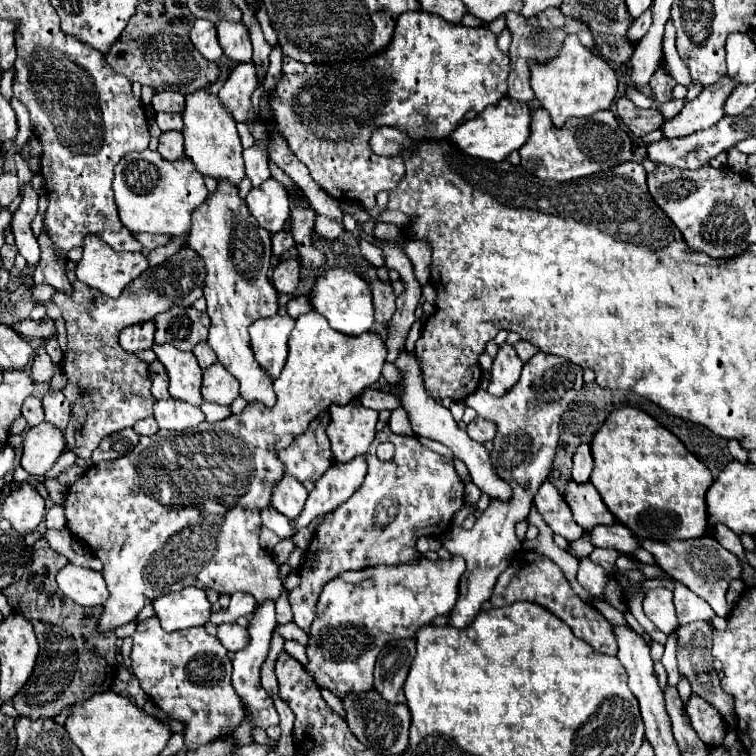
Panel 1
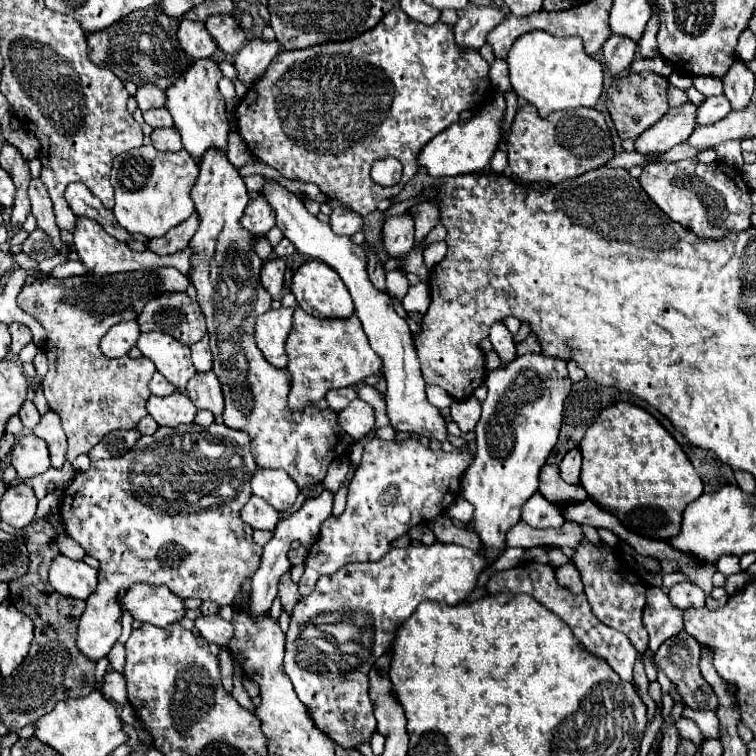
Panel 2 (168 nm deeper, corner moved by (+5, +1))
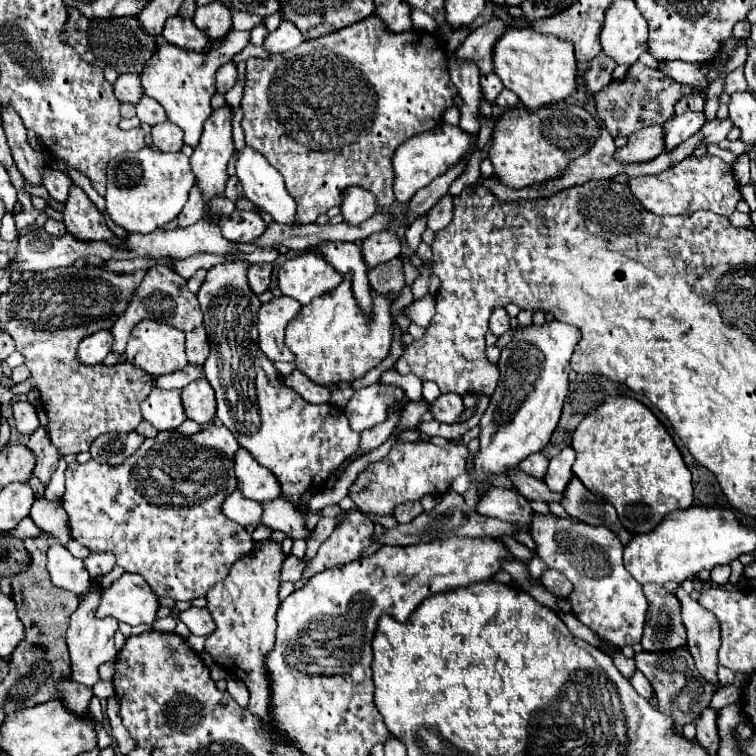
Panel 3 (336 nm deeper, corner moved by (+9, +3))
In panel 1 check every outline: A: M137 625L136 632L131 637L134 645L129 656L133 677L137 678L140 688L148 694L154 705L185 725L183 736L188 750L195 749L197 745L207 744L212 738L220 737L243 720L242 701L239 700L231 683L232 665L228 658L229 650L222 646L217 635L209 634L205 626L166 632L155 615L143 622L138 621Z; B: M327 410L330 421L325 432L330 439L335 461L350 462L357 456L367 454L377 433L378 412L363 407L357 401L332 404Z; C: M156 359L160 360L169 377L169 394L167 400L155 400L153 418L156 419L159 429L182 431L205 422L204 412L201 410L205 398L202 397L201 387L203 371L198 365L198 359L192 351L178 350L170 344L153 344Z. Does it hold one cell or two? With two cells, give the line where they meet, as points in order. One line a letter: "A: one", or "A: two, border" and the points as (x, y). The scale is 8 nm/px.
A: one
B: one
C: two, border (170, 397), (186, 401), (200, 408)

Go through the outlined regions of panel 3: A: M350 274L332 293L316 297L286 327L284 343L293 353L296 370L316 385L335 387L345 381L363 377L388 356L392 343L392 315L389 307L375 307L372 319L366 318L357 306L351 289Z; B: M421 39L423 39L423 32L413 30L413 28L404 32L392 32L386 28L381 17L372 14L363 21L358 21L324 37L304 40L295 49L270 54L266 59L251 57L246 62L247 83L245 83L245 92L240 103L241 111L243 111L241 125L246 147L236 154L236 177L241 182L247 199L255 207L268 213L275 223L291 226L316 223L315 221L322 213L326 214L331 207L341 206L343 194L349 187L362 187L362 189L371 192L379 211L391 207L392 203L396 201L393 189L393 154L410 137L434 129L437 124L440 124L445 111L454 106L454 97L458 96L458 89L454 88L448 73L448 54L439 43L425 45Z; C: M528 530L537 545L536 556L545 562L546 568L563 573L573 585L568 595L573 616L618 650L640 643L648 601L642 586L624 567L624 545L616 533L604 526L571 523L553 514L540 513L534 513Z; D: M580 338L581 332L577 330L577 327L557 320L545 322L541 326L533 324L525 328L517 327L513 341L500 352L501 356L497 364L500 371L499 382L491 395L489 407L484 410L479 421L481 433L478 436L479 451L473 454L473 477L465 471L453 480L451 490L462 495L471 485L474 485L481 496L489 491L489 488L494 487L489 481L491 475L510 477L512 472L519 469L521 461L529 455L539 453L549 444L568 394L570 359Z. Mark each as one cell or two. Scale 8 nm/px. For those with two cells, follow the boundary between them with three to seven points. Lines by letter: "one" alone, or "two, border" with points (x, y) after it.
A: one
B: two, border (246, 146), (260, 152), (280, 174), (286, 191), (294, 200), (295, 218), (298, 223)
C: one
D: one

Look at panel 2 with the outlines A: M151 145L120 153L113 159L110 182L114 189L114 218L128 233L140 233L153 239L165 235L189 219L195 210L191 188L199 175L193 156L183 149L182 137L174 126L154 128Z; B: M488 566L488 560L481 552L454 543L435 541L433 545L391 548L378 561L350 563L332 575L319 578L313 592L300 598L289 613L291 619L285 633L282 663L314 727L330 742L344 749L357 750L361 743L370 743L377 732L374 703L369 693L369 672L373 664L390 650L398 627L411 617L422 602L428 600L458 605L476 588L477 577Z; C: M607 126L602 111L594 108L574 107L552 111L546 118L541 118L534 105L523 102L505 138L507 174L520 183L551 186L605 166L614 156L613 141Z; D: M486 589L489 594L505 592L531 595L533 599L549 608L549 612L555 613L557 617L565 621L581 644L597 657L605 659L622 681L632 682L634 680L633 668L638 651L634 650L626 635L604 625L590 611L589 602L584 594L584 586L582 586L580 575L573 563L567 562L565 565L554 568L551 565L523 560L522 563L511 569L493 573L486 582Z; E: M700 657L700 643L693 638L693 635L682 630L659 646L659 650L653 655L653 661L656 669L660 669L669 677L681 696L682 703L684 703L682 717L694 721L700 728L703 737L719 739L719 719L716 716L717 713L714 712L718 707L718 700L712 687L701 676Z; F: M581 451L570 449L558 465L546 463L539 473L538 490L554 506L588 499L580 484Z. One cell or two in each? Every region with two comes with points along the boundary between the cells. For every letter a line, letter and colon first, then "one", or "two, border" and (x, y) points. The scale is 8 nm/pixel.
A: two, border (151, 144), (164, 151), (182, 149)
B: one
C: one
D: two, border (554, 568), (553, 577), (559, 584), (573, 593), (583, 594)
E: two, border (684, 706), (690, 706), (695, 710), (708, 708), (713, 711)
F: two, border (558, 465), (559, 477), (562, 480), (571, 485), (579, 485)

